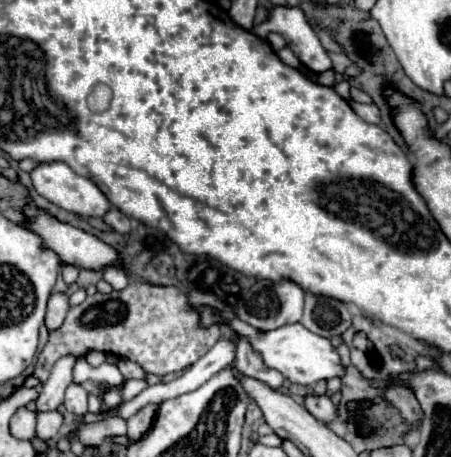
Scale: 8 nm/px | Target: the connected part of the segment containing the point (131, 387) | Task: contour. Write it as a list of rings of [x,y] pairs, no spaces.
[[[130,379],[128,383],[126,383],[126,389],[124,389],[124,401],[128,401],[128,399],[132,399],[134,395],[138,395],[142,389],[146,389],[148,387],[148,383],[146,381],[138,381],[138,379]]]

